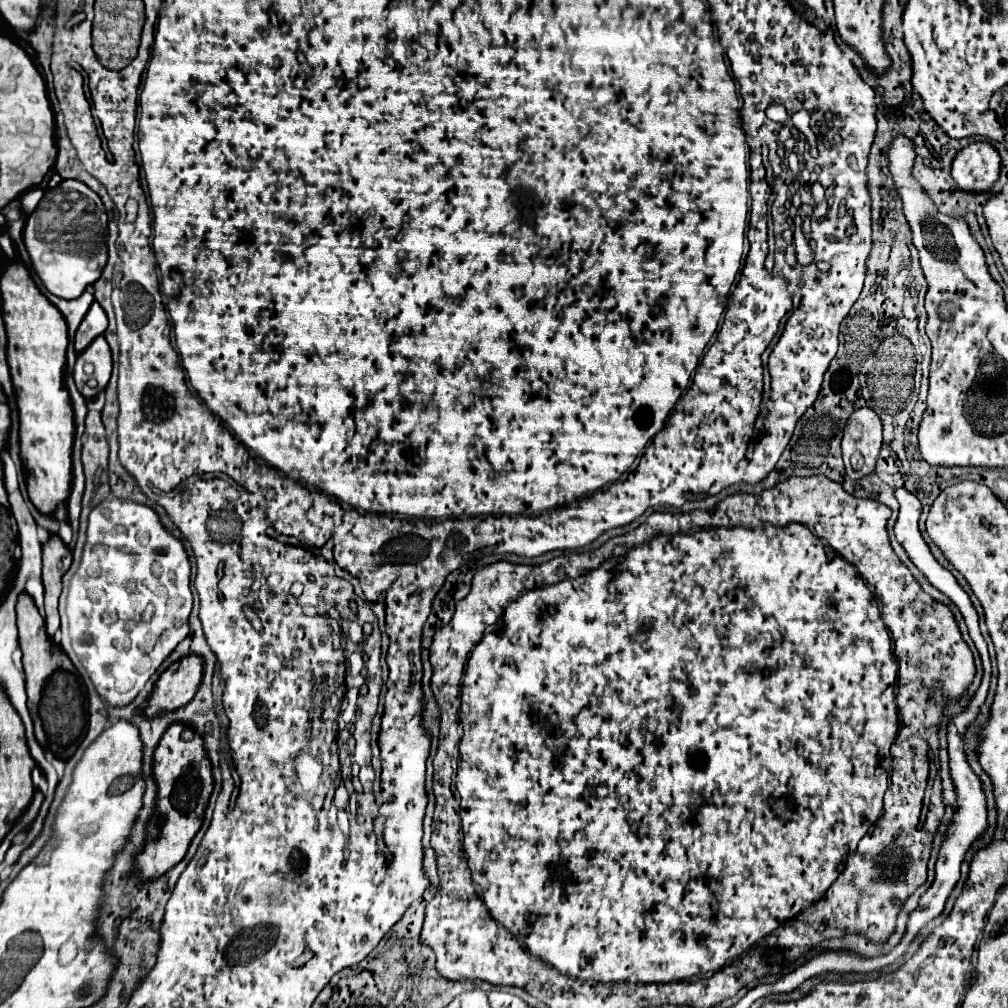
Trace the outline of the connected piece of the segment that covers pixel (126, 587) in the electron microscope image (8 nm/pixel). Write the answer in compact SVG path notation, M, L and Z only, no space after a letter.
M109 496L93 508L83 560L69 588L67 618L73 650L107 706L121 708L133 702L161 662L189 634L189 614L193 608L189 578L191 564L185 546L163 526L151 506Z

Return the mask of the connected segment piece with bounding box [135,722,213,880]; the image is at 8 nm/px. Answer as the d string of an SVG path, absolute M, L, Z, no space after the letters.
M175 722L167 728L155 750L153 770L155 770L155 780L159 784L159 796L157 796L157 810L147 824L145 848L135 858L137 876L141 880L159 878L169 868L173 868L183 860L191 838L201 828L201 820L205 814L205 798L209 804L213 792L213 772L205 740L187 724Z

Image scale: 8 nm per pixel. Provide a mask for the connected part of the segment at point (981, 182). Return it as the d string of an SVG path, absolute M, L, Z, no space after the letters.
M971 142L955 154L951 176L961 188L983 192L995 184L999 168L999 152L989 142Z

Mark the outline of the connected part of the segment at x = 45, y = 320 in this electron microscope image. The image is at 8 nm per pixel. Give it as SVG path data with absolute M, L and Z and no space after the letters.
M11 264L1 276L3 320L7 328L7 360L19 406L19 442L25 466L27 492L33 506L53 516L67 502L73 480L73 406L63 382L63 366L67 362L67 324L61 312L39 292L23 264Z

